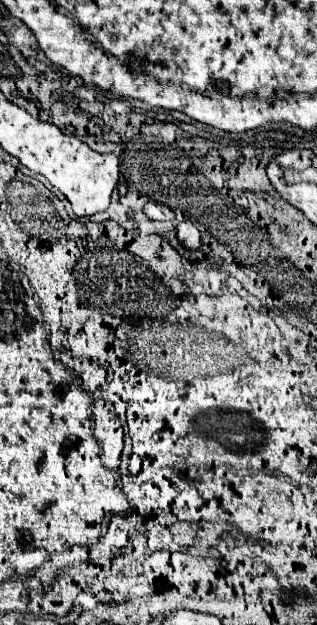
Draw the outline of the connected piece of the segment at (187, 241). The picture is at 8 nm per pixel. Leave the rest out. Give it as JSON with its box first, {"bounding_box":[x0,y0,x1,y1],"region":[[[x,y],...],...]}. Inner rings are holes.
{"bounding_box":[176,221,202,251],"region":[[[182,221],[176,225],[176,237],[180,241],[180,245],[186,249],[186,251],[198,251],[202,241],[200,241],[200,231],[196,229],[194,223],[190,221]]]}

